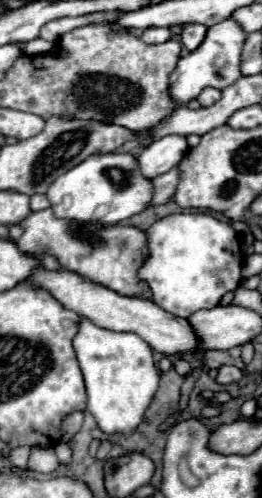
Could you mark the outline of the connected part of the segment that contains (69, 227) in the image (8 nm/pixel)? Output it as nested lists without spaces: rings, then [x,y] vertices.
[[[52,208],[30,212],[30,216],[20,222],[20,226],[24,228],[24,240],[16,242],[16,246],[22,252],[28,254],[48,252],[56,256],[66,270],[76,272],[90,282],[102,284],[122,296],[130,296],[130,298],[136,296],[146,300],[152,298],[150,286],[138,278],[138,270],[142,268],[142,264],[150,254],[148,238],[144,230],[134,226],[120,226],[120,224],[102,226],[98,222],[80,224],[74,220],[62,220],[54,216]]]

